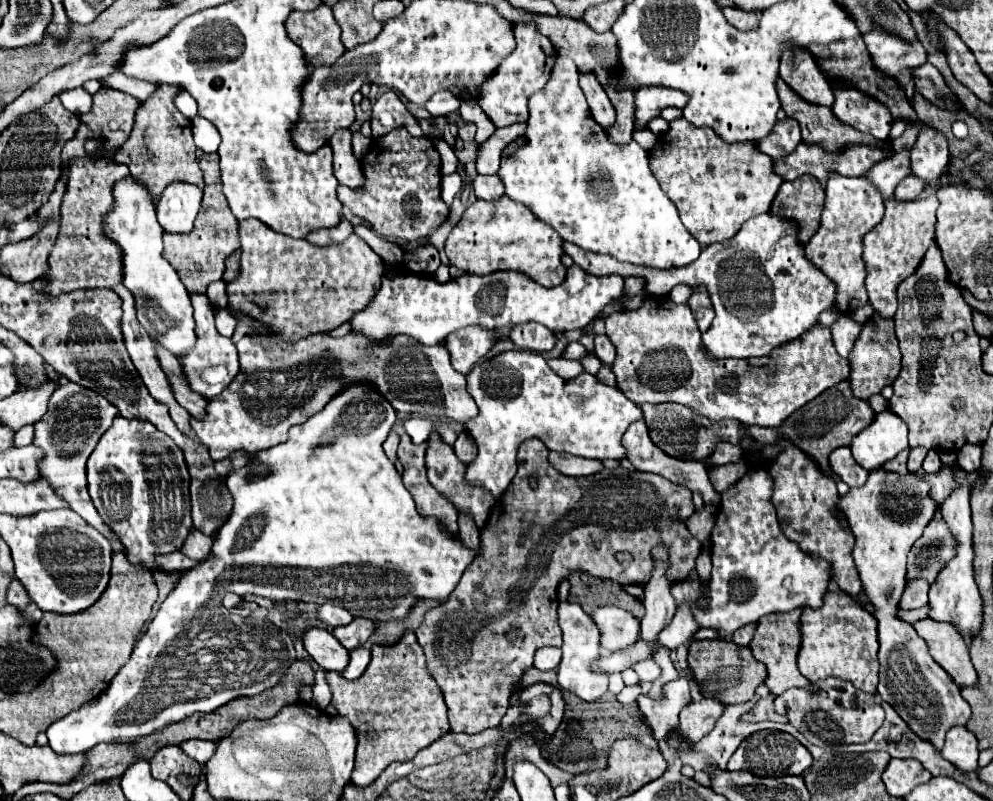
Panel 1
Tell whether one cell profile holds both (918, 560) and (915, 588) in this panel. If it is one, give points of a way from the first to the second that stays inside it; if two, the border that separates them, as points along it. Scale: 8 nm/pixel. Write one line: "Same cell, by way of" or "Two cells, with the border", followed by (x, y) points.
Two cells, with the border (907, 580), (924, 578), (930, 584)

